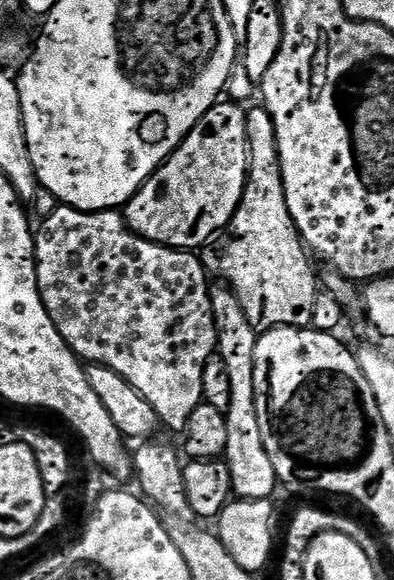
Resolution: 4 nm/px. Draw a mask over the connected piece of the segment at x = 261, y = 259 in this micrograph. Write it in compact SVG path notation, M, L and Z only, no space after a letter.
M256 103L246 112L246 139L248 178L242 199L228 222L228 228L219 238L220 246L217 249L212 243L203 246L204 268L213 278L222 279L223 284L238 295L238 303L242 303L250 327L258 331L278 327L302 329L312 323L318 273L316 277L312 270L313 258L296 230L290 207L286 207L274 119L270 119L263 104Z

